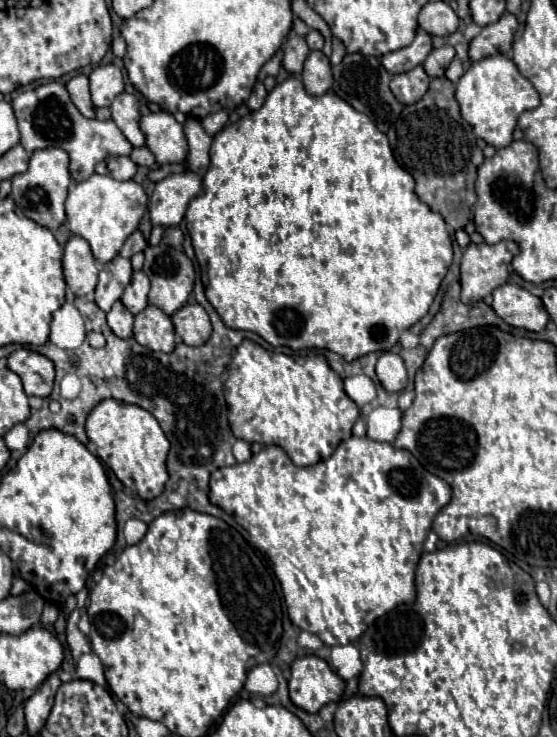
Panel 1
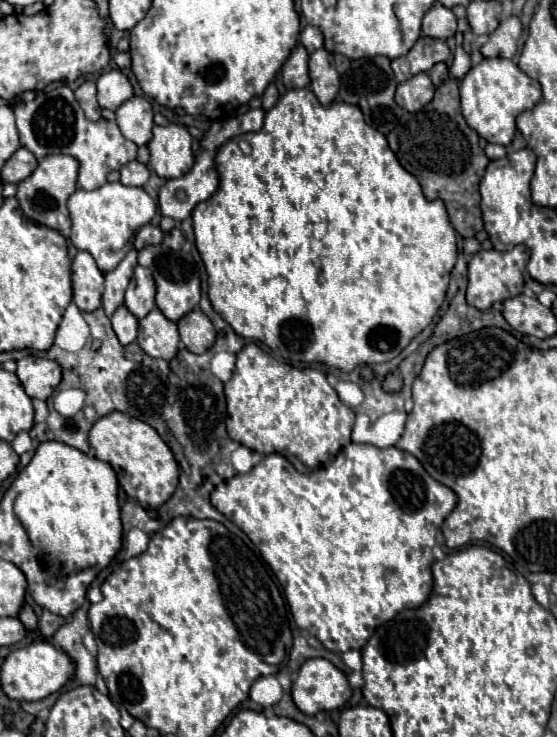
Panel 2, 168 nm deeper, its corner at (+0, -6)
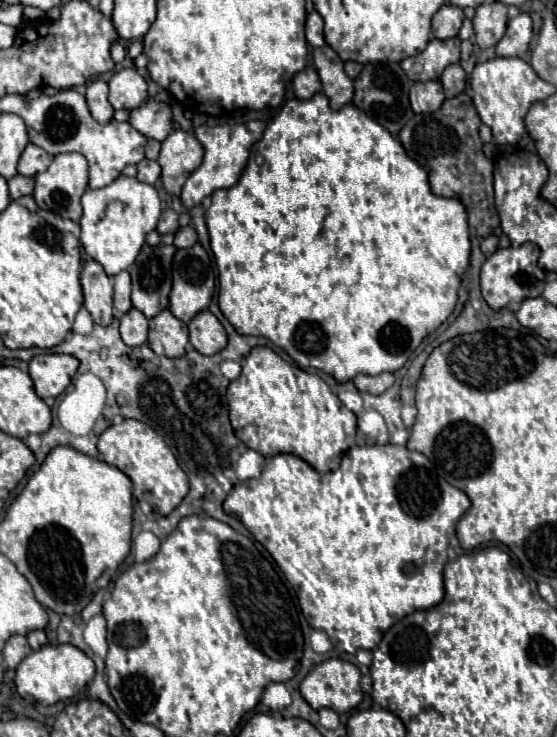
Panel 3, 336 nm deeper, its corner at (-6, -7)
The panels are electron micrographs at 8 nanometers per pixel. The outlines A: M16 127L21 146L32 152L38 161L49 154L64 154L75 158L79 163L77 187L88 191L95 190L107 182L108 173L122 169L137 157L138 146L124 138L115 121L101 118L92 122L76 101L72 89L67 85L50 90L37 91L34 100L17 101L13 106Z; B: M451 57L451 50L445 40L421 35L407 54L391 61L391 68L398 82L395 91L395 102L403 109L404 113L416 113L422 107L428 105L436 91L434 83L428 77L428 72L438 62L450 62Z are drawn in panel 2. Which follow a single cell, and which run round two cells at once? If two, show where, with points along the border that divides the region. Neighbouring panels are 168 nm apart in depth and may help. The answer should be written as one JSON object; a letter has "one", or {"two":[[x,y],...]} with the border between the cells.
{"A":"one","B":{"two":[[427,73],[420,71],[398,83]]}}

